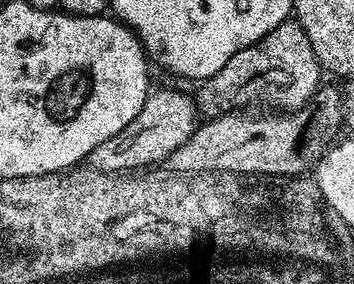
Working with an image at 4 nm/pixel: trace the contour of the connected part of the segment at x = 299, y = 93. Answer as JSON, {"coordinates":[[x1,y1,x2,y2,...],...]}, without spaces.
{"coordinates":[[288,17,277,29,265,33,261,41,245,45,213,77,198,84,197,111,203,117,218,117,240,109,274,109,279,113,304,110,320,90,321,68,305,29,293,17]]}

